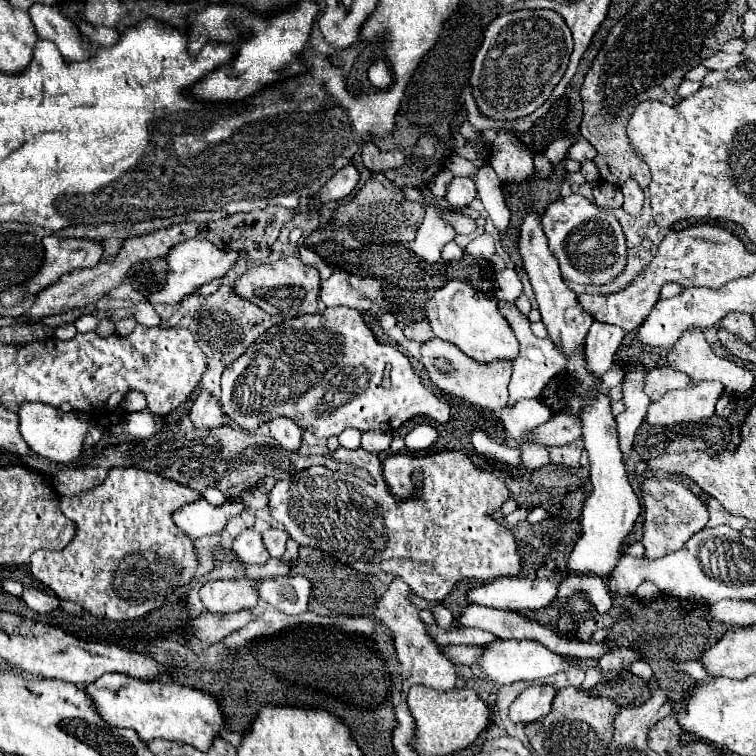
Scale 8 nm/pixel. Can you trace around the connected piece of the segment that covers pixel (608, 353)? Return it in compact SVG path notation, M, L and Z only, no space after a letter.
M594 322L590 326L590 332L585 340L585 356L588 370L592 374L601 377L612 366L612 358L622 342L622 336L624 336L624 330L612 324Z

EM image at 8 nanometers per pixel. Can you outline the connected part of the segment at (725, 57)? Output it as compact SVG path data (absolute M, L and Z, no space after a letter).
M720 51L718 54L716 53L704 60L702 64L704 64L707 68L710 68L710 70L725 71L747 61L749 61L748 58L740 53L733 55L728 53L725 54L723 51Z

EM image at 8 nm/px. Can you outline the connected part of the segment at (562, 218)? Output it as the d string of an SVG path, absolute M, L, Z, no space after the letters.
M570 194L548 204L542 216L542 226L548 238L548 246L560 262L564 280L600 286L612 282L622 274L628 260L626 236L620 222L610 210L598 208L594 202L586 200L580 194Z

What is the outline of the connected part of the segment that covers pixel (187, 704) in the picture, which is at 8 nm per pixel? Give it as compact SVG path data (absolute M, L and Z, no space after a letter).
M104 674L86 690L92 696L94 706L110 726L132 728L144 742L156 738L176 740L206 752L210 750L214 738L218 738L224 730L224 712L218 702L202 690L176 682L144 682L134 680L126 674Z

